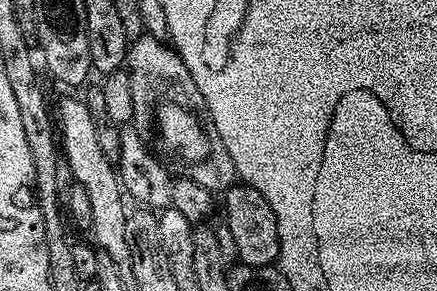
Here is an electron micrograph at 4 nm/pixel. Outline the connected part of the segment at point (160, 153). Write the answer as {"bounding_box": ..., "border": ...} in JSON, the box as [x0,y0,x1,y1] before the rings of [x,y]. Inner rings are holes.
{"bounding_box":[126,37,237,191],"border":[[[137,37],[128,46],[126,68],[134,98],[131,124],[160,164],[177,178],[185,177],[213,191],[223,191],[237,184],[230,151],[226,151],[226,143],[222,143],[214,123],[208,119],[200,125],[196,109],[204,109],[204,100],[175,49],[157,37]]]}

